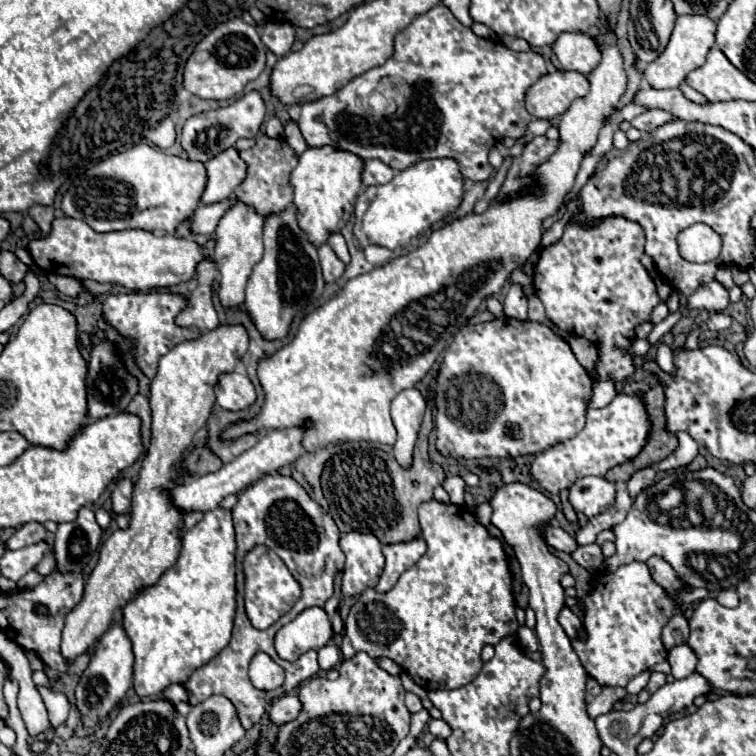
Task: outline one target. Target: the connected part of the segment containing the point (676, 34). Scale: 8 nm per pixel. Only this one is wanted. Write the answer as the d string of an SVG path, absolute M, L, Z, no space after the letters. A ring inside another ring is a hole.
M704 15L678 17L676 27L674 27L672 37L670 37L670 43L666 45L664 53L654 63L644 67L644 77L648 79L650 87L654 87L654 89L678 87L682 83L682 79L686 77L686 73L704 65L706 53L714 45L714 33L716 33L716 23L710 17L704 17Z

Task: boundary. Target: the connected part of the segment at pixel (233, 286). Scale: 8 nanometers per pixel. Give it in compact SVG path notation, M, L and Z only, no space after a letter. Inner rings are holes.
M240 199L220 217L214 239L216 247L212 251L212 257L220 269L222 281L220 281L220 301L224 307L234 307L244 303L244 289L246 281L252 273L252 267L260 261L262 257L262 223L264 217L256 213L250 205L244 205Z

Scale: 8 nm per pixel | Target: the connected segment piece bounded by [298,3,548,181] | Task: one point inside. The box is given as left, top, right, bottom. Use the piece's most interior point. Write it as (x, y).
(459, 93)

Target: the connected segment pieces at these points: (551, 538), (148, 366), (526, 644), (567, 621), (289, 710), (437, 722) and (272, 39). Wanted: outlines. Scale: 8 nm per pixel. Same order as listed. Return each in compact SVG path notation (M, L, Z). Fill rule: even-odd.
M548 527L548 531L544 531L542 535L544 535L544 539L546 539L546 543L548 543L550 547L560 549L560 551L564 551L564 553L574 553L574 551L578 549L576 539L574 539L572 535L568 535L568 533L566 533L564 529L560 529L560 527Z
M126 293L126 295L110 295L104 301L104 317L106 321L116 327L124 337L136 339L136 363L140 369L152 379L156 375L156 365L162 355L166 355L172 347L182 341L196 339L198 333L192 329L182 329L174 323L174 317L186 307L186 299L174 293Z
M522 625L522 627L518 629L518 637L520 637L520 643L522 643L522 649L524 649L524 651L538 651L540 643L538 643L536 633L534 633L530 627Z
M568 607L562 609L558 621L560 621L560 625L562 625L568 633L572 633L570 639L578 639L578 637L580 637L580 633L582 633L582 621L580 621L580 617L574 615Z
M284 695L276 701L272 701L270 705L270 711L268 711L268 717L274 725L284 725L292 719L298 717L298 713L302 711L302 703L296 695Z
M430 719L428 729L430 729L430 733L432 733L434 737L440 737L440 739L446 739L446 737L452 733L450 727L448 727L448 723L442 721L442 719Z
M268 21L262 27L262 43L278 57L286 55L296 40L295 27L284 21Z

